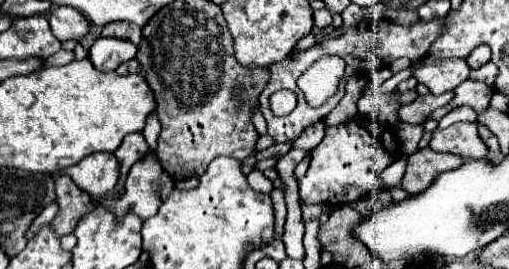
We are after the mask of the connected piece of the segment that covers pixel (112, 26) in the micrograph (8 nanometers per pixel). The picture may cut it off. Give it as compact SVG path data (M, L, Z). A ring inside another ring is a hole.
M114 21L102 29L102 37L120 37L132 41L134 45L140 43L140 35L142 29L136 23L128 23L128 21Z

